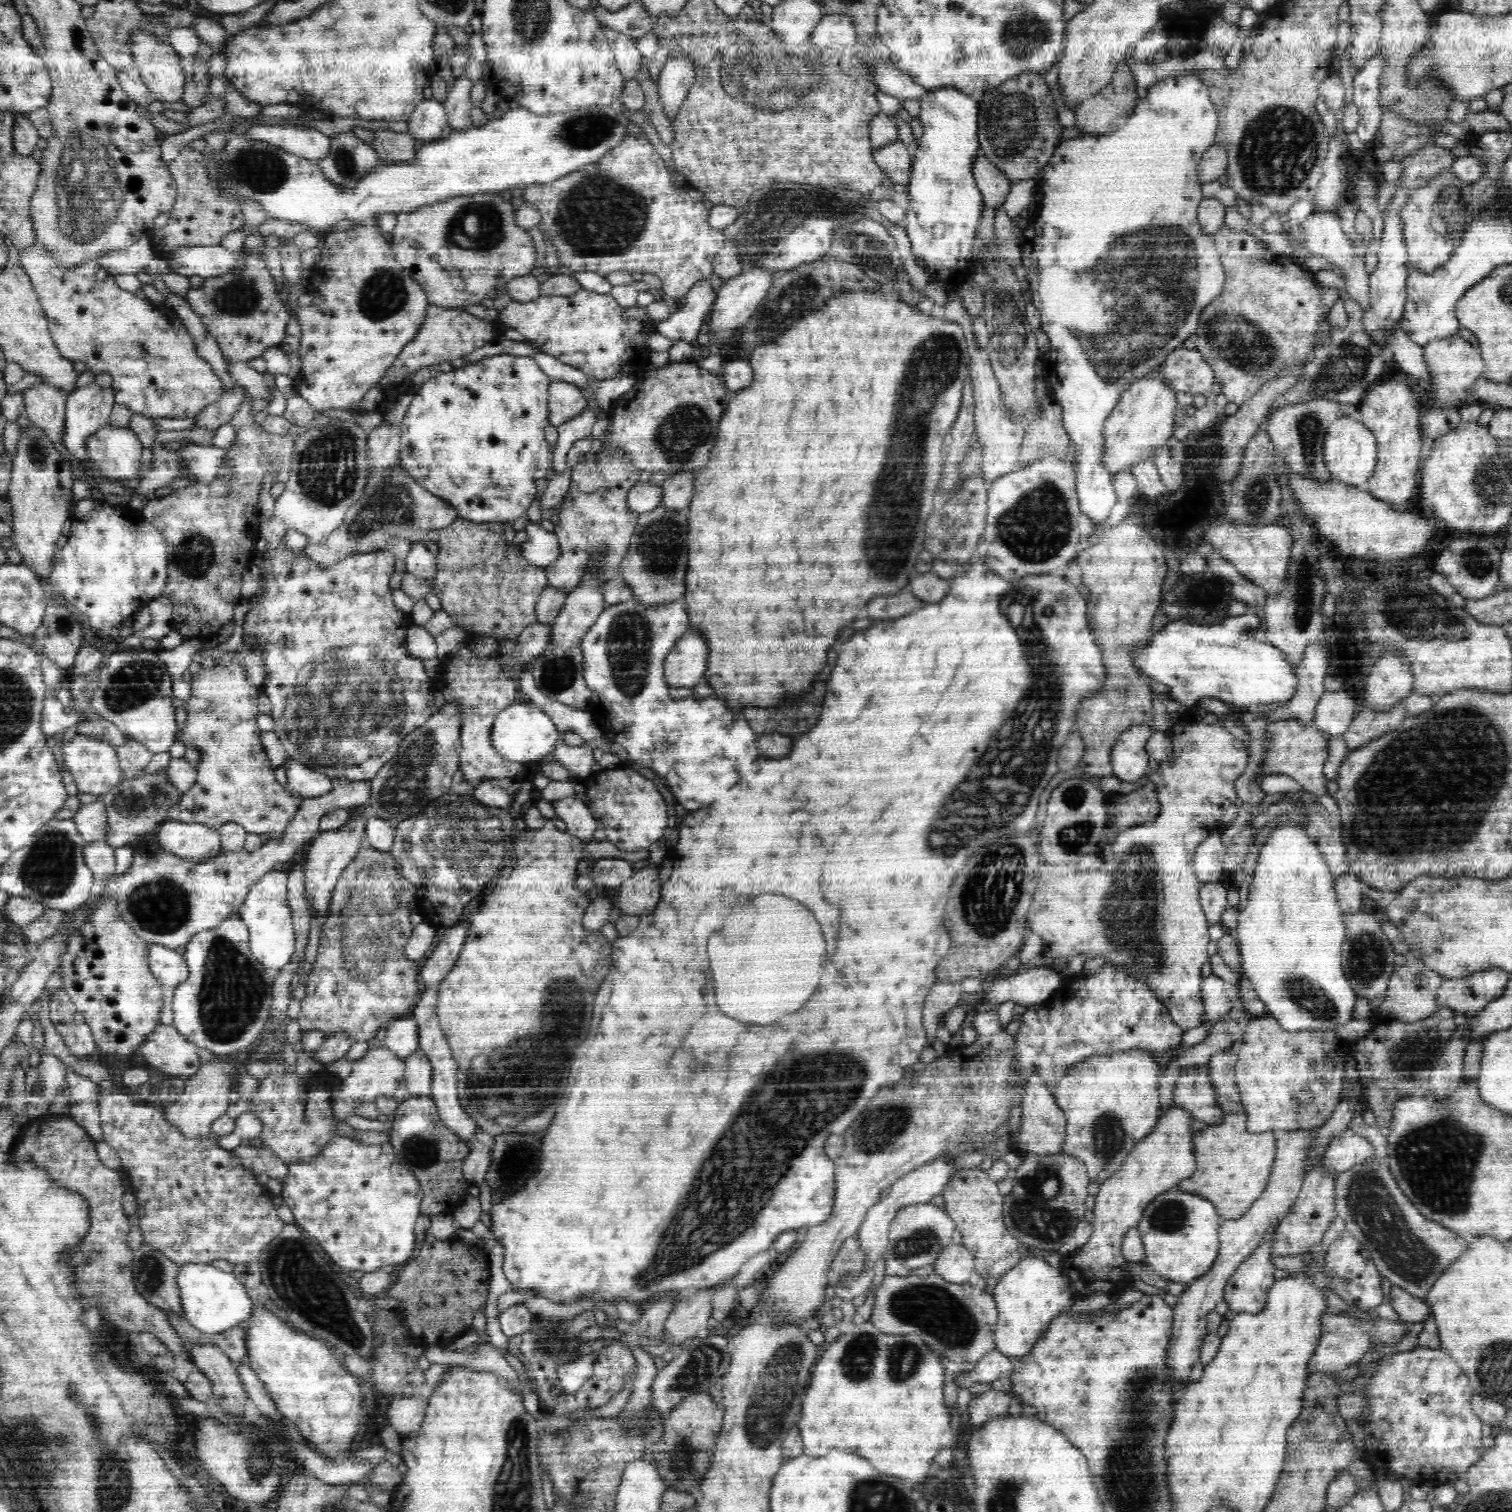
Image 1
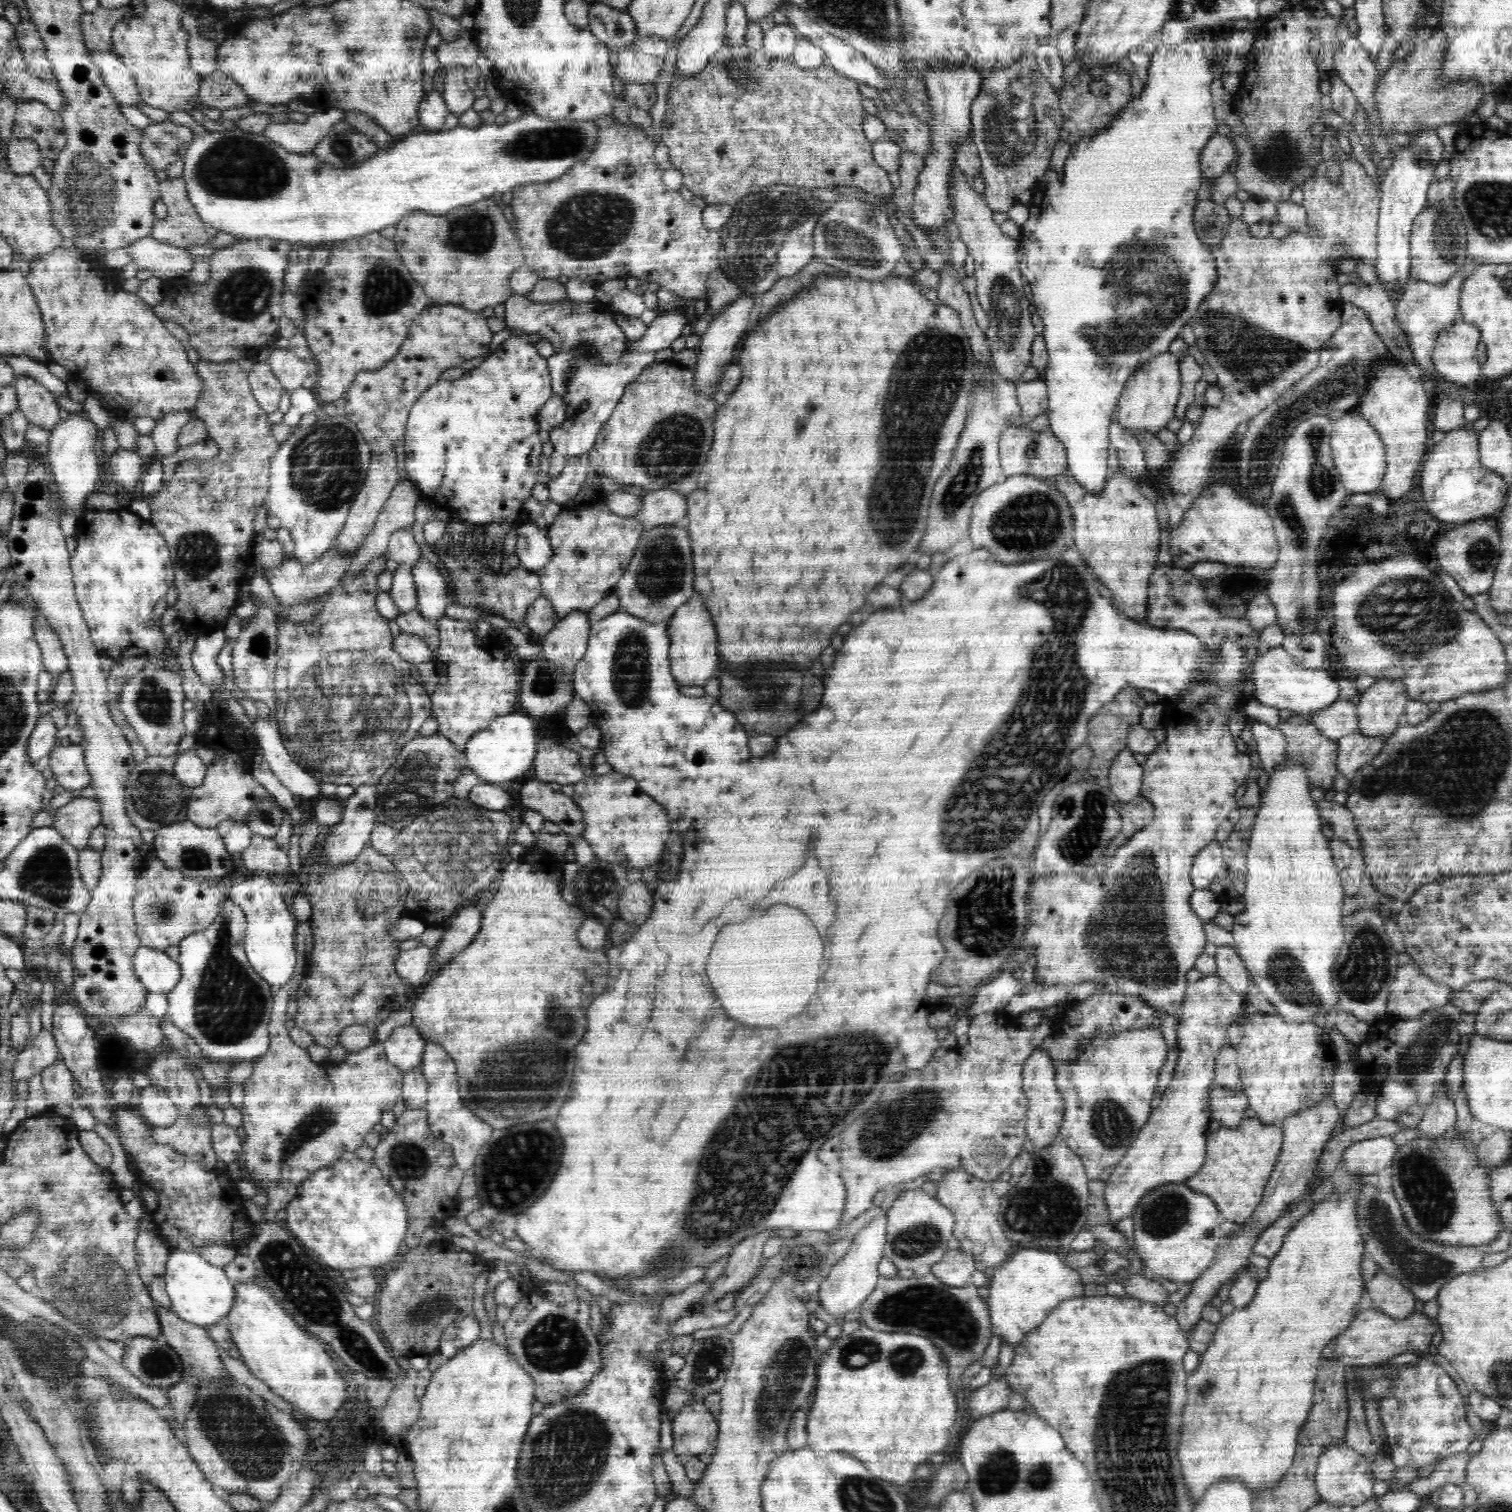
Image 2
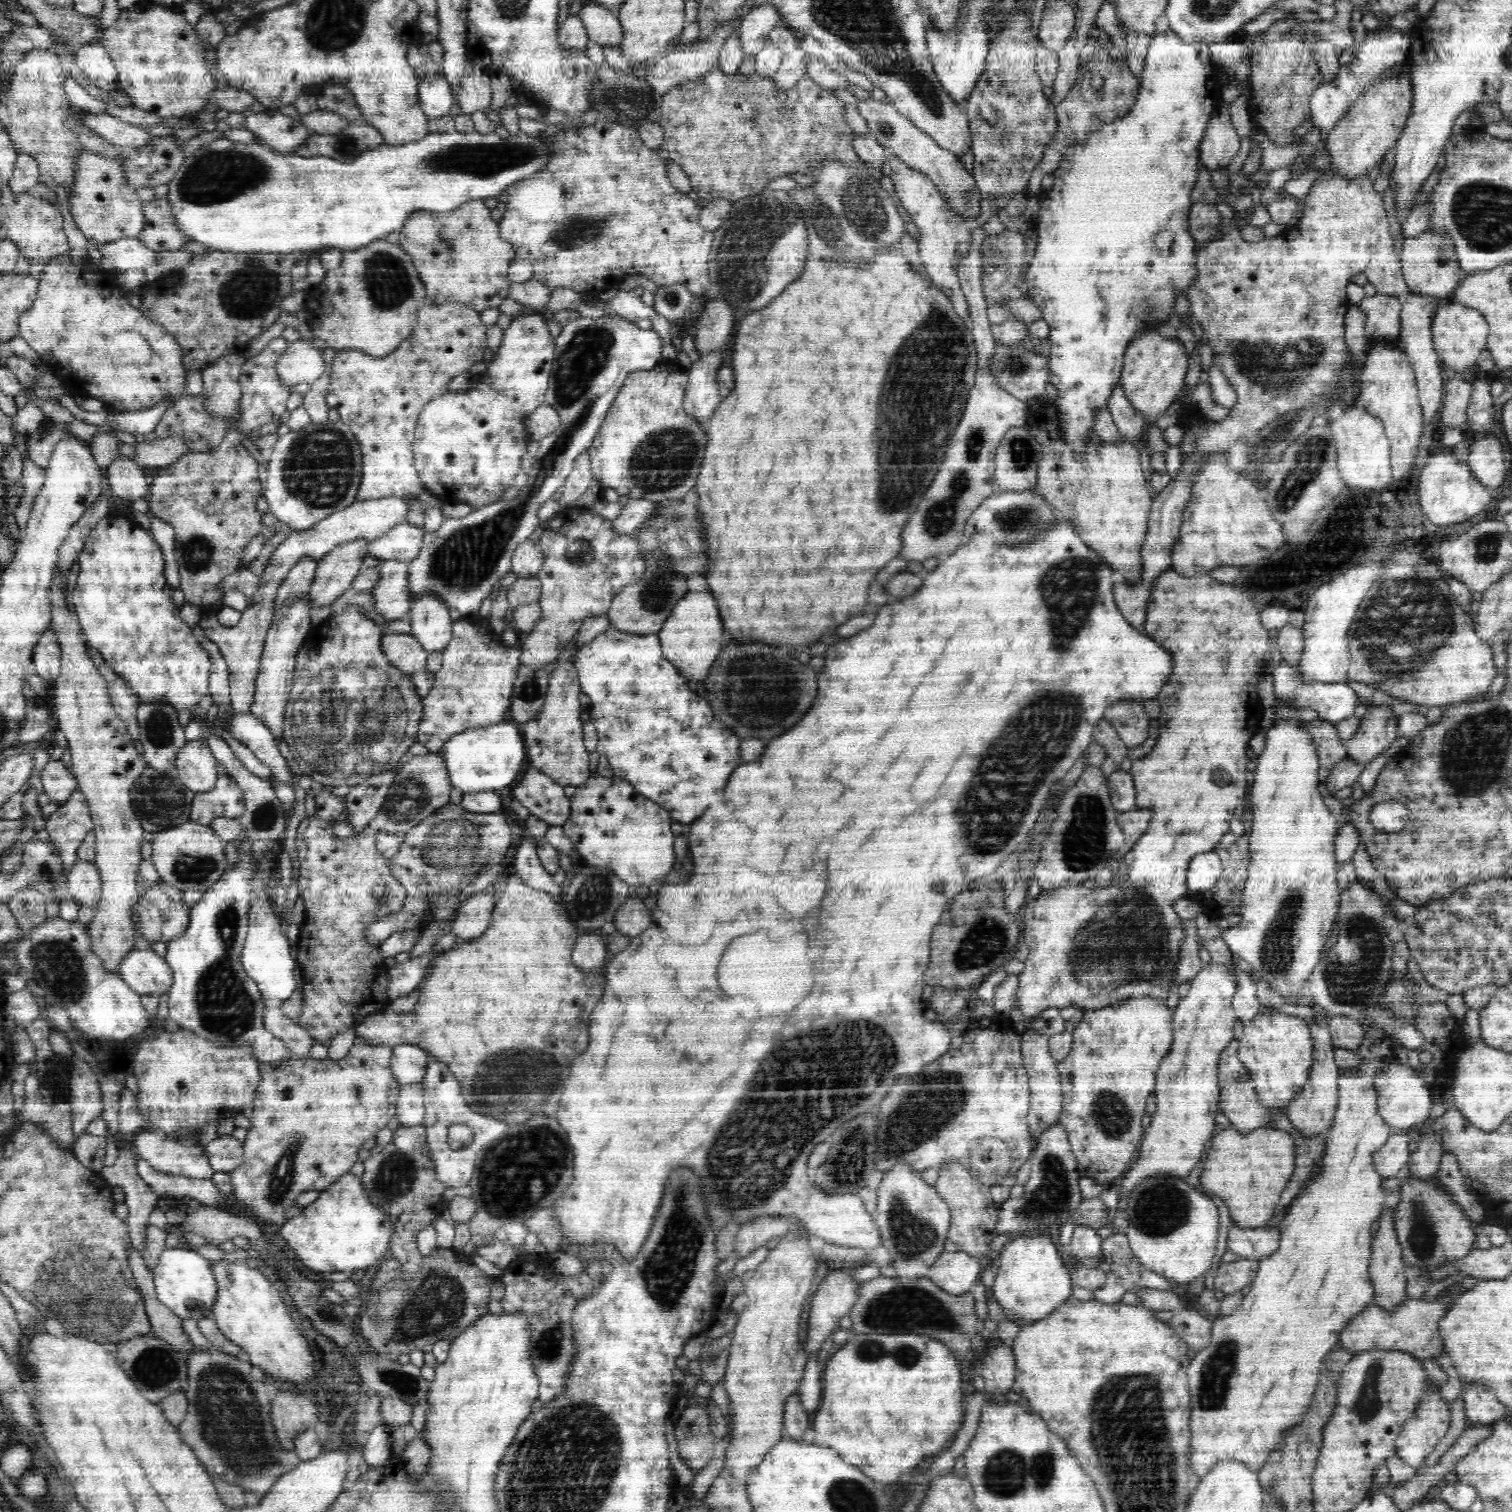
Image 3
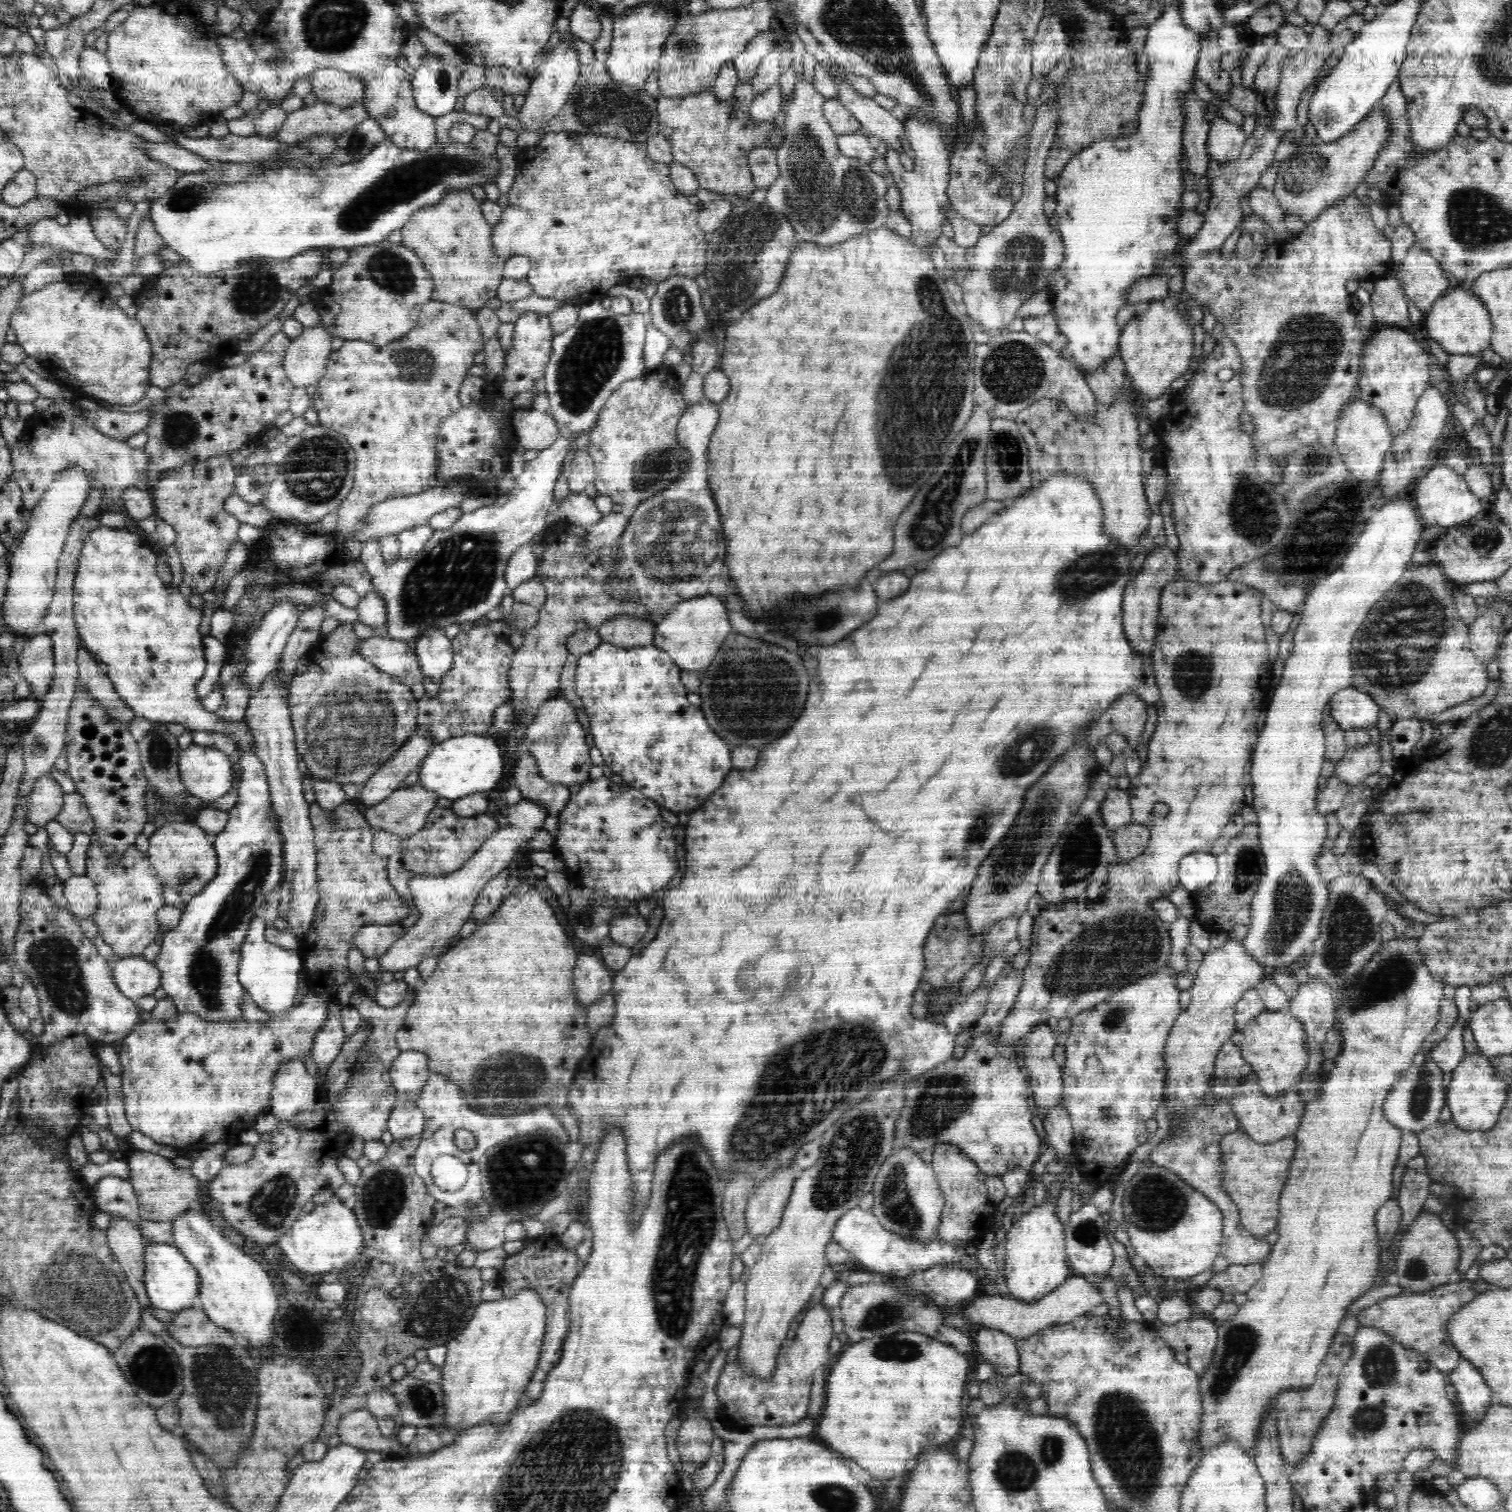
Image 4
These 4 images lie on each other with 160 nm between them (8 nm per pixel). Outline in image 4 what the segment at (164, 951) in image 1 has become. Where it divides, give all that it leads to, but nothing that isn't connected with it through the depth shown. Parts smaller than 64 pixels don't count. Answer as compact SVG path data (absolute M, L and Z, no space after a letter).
M142 955L120 957L113 967L116 986L132 1000L152 995L161 985L161 972L156 964Z

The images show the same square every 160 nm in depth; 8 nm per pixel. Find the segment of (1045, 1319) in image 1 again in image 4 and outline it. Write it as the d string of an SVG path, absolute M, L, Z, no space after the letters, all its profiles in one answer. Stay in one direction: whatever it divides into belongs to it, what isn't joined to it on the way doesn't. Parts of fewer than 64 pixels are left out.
M1043 1198L1028 1213L1014 1219L1014 1224L1006 1232L1005 1286L1008 1287L1009 1296L1021 1302L1038 1302L1073 1274L1065 1251L1065 1227L1056 1215L1056 1208L1056 1202L1051 1201L1051 1198Z

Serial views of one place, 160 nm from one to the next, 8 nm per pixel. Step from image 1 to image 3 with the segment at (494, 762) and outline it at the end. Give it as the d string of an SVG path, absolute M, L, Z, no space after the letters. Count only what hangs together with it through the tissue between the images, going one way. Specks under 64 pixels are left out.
M462 618L453 622L452 637L449 638L442 659L442 668L435 674L432 689L423 699L423 718L419 724L417 742L428 748L429 752L440 752L444 743L462 732L491 726L508 718L511 698L520 666L518 647L508 647L501 642L499 635L488 632L480 624Z

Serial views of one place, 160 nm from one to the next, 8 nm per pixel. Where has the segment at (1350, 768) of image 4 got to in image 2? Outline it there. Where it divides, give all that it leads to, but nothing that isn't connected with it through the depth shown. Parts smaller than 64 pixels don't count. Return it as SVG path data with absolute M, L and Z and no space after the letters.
M1380 677L1380 682L1359 696L1357 730L1366 737L1390 737L1399 728L1408 701L1403 679Z

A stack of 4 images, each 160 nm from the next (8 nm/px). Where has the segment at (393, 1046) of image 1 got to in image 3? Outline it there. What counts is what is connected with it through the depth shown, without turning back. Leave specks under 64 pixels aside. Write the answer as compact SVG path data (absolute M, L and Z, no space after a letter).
M398 1044L392 1047L391 1066L400 1085L421 1084L426 1075L429 1054L415 1044Z

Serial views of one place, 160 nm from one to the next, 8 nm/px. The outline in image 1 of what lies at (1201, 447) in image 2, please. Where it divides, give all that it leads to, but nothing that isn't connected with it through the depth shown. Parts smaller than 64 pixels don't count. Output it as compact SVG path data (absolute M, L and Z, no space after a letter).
M1224 226L1216 230L1213 240L1225 272L1225 285L1218 298L1200 315L1195 343L1213 370L1215 382L1221 386L1230 408L1236 408L1260 390L1264 381L1271 379L1282 367L1310 362L1315 351L1313 336L1321 318L1321 302L1314 297L1309 281L1301 273L1304 267L1289 256L1272 253L1260 238L1247 231Z

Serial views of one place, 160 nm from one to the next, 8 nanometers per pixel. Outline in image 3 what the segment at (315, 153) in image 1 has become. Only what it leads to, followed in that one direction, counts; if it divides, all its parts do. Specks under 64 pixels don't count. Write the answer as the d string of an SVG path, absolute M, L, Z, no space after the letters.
M267 110L259 114L246 113L244 127L250 130L254 135L260 137L270 149L274 149L274 151L278 151L278 153L282 154L293 152L302 146L302 144L306 144L308 138L314 134L310 133L308 128L304 127L304 125L300 125L297 118L286 116L286 114L282 114L282 112L278 110Z

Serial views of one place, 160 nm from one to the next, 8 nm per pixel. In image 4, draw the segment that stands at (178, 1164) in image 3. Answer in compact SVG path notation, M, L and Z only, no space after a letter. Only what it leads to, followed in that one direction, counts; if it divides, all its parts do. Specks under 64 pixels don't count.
M134 1150L127 1158L129 1168L129 1184L138 1196L138 1209L142 1219L146 1222L171 1221L175 1216L182 1214L194 1203L198 1196L200 1182L190 1174L190 1170L176 1168L172 1162L168 1162L161 1155L146 1151Z

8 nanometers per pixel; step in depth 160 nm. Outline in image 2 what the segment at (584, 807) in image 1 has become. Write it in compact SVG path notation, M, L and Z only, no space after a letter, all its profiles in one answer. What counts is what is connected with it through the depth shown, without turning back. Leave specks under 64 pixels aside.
M534 777L524 780L518 798L526 808L536 810L545 821L561 828L562 836L580 838L583 835L582 810L573 799L562 791L555 791L547 782Z

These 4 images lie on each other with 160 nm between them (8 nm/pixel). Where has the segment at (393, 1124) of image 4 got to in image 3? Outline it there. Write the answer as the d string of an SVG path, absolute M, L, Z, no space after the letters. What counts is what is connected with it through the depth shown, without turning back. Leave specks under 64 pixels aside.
M422 1083L401 1086L399 1103L396 1106L395 1114L400 1126L423 1125L425 1103Z

